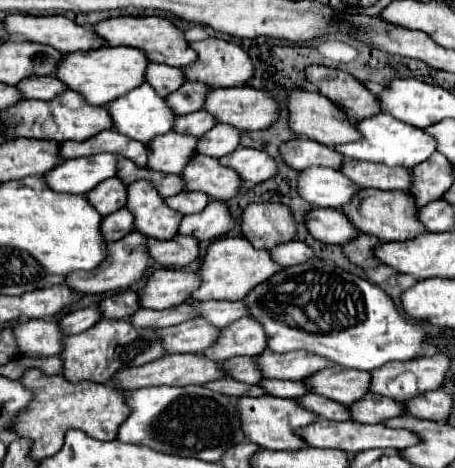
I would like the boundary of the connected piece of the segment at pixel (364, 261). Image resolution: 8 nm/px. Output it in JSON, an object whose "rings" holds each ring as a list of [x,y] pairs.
{"rings":[[[359,233],[351,243],[343,243],[343,255],[357,267],[377,267],[379,261],[373,255],[373,247],[379,245],[379,239],[375,239],[373,235],[365,235]]]}

